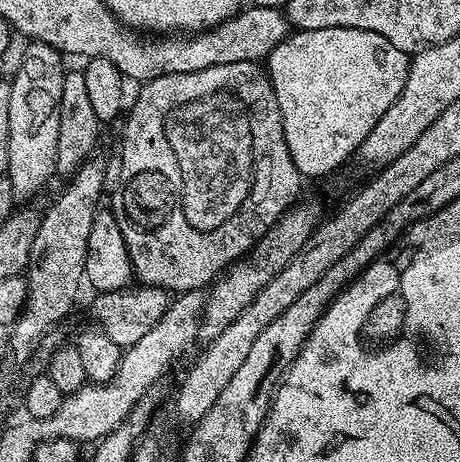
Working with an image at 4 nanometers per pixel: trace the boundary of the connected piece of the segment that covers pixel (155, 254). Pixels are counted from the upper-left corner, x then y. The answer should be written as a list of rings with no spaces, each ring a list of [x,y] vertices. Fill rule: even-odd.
[[[257,62],[226,63],[222,67],[206,67],[206,71],[190,71],[162,75],[139,86],[136,102],[127,110],[124,121],[124,146],[120,149],[120,186],[112,197],[110,212],[122,227],[122,239],[126,239],[126,251],[130,255],[132,272],[141,286],[153,285],[173,294],[185,293],[191,289],[211,286],[229,267],[236,264],[266,235],[276,222],[297,204],[302,178],[294,159],[290,159],[290,147],[286,147],[286,135],[282,131],[282,115],[278,99],[272,90],[272,80]]]

